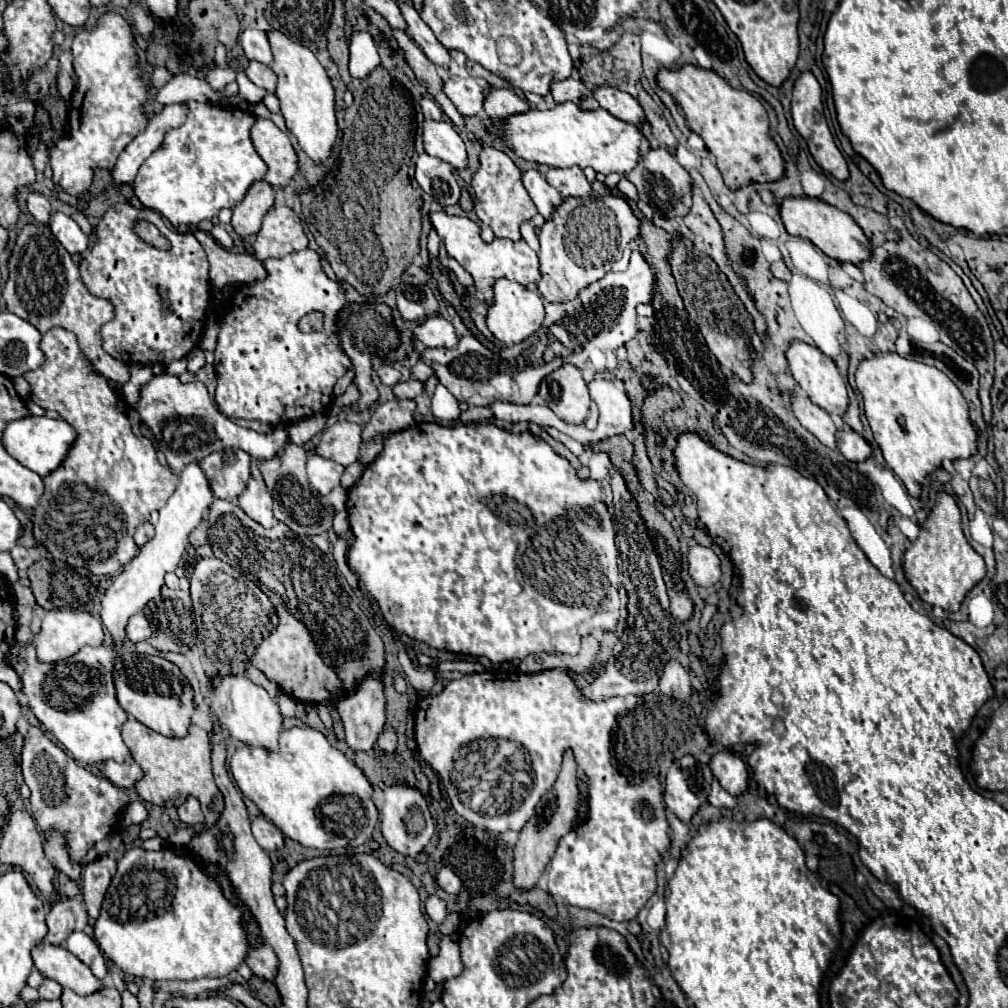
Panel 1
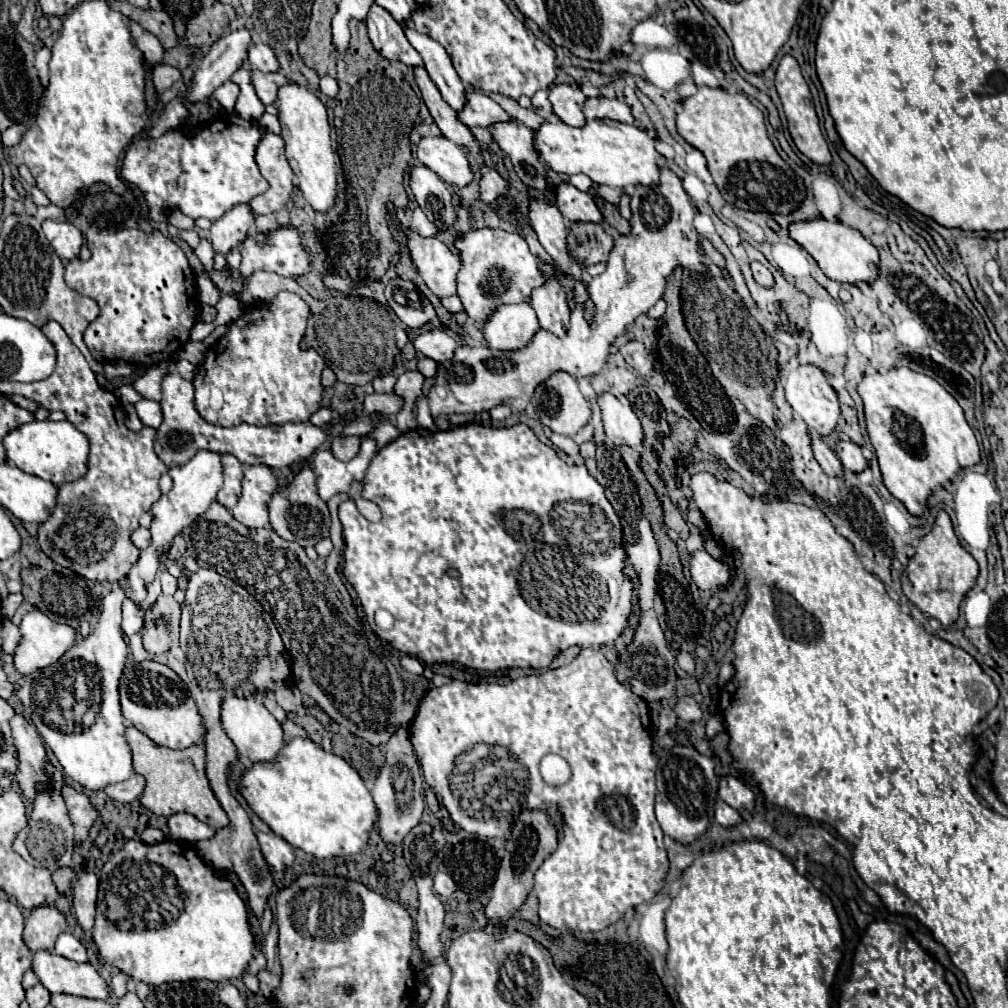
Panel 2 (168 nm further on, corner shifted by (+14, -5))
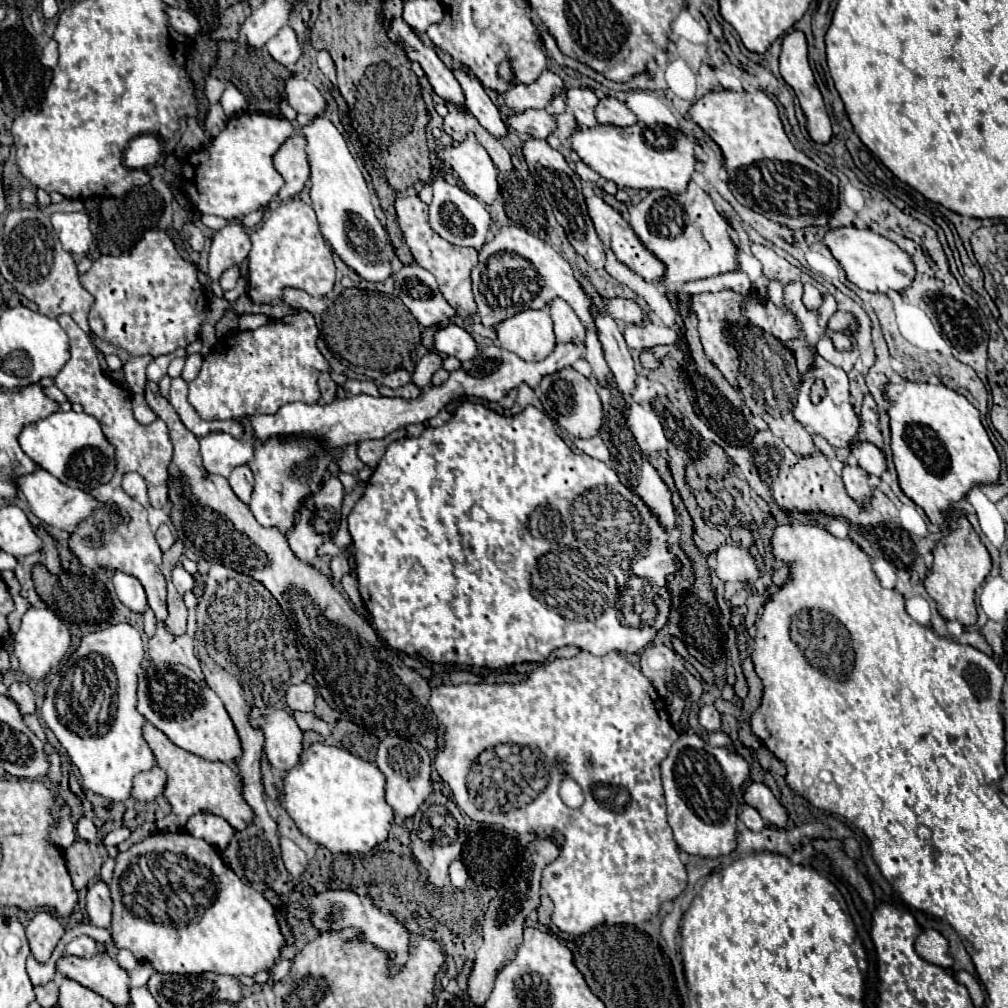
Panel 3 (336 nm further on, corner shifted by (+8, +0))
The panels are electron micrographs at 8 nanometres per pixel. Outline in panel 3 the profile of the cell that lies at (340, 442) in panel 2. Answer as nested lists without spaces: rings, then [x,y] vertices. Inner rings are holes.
[[[394,430],[392,434],[388,434],[386,438],[380,438],[380,440],[366,440],[366,442],[360,442],[358,444],[358,458],[370,468],[374,470],[386,450],[386,446],[398,438],[404,438],[406,436],[406,430]]]

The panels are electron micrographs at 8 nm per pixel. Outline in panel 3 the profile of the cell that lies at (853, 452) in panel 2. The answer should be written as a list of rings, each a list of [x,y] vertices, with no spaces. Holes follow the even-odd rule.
[[[856,440],[852,444],[852,454],[858,458],[860,468],[864,468],[868,474],[874,474],[874,476],[882,476],[884,474],[884,470],[886,470],[886,458],[880,452],[880,448],[876,448],[874,444]]]

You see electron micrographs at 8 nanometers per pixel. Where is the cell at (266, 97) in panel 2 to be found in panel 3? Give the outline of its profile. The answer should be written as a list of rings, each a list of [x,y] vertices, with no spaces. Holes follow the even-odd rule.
[[[292,76],[290,80],[286,80],[286,100],[288,104],[298,112],[298,114],[308,114],[308,116],[322,116],[328,108],[326,98],[322,96],[322,92],[310,84],[308,80],[304,80],[302,76]]]

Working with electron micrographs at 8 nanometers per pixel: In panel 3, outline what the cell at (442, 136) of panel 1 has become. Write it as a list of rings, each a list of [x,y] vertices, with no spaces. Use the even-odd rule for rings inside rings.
[[[470,134],[470,138],[458,146],[438,148],[438,158],[454,168],[470,194],[484,200],[486,204],[494,204],[500,194],[500,186],[496,186],[498,168],[474,134]]]

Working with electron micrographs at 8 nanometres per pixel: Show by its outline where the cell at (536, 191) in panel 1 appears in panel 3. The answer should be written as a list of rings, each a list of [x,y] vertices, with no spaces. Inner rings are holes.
[[[598,318],[598,338],[602,342],[606,362],[614,372],[618,388],[626,396],[632,396],[636,388],[636,370],[618,324],[610,322],[610,318]]]

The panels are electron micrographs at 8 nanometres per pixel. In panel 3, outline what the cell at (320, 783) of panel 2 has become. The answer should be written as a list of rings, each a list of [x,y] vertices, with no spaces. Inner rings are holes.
[[[316,742],[302,752],[298,766],[294,766],[286,774],[280,802],[288,810],[288,814],[294,818],[300,832],[308,836],[312,842],[326,846],[330,852],[336,852],[336,854],[362,854],[362,852],[370,852],[372,848],[376,848],[388,838],[390,824],[394,820],[394,810],[384,798],[384,788],[386,788],[386,778],[378,766],[358,756],[352,756],[344,748]]]

